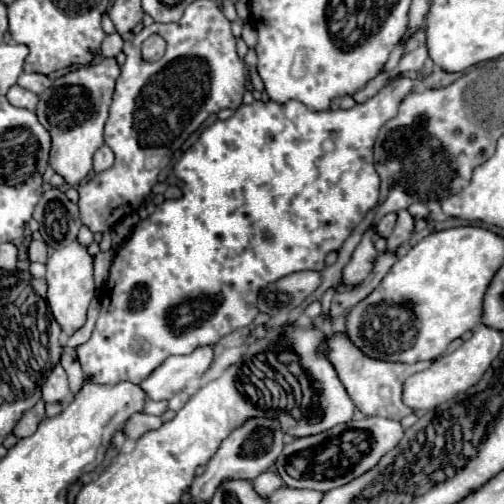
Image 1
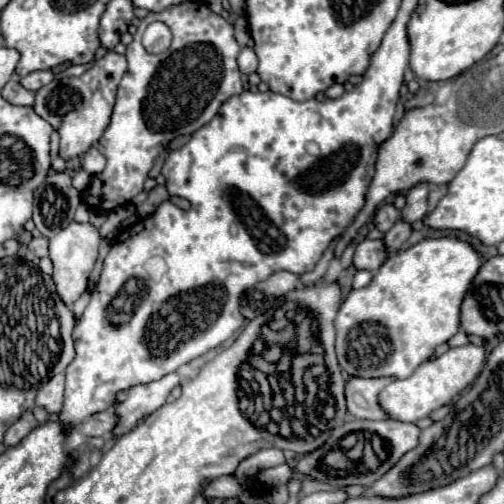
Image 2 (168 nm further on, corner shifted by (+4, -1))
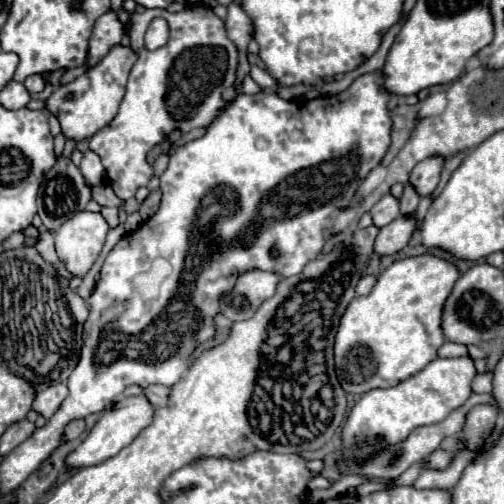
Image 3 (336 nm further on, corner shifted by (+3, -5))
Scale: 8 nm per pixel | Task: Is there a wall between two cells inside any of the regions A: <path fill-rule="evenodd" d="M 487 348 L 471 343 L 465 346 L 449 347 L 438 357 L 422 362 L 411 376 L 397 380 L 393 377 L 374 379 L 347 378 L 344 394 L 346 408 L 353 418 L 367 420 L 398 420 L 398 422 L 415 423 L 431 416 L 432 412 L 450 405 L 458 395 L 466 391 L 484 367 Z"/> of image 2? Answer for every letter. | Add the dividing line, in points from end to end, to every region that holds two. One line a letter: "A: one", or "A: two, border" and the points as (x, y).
A: two, border (394, 379), (377, 395), (378, 406), (389, 418)

